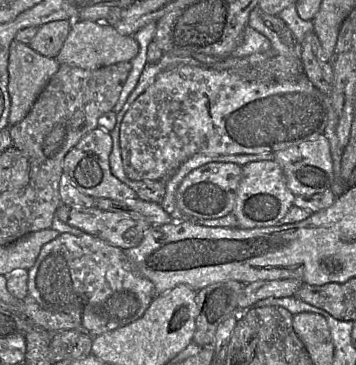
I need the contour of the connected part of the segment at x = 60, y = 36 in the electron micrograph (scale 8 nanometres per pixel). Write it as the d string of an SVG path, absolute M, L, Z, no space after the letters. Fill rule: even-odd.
M59 20L52 21L38 28L36 35L28 44L39 54L55 58L66 41L73 21Z

